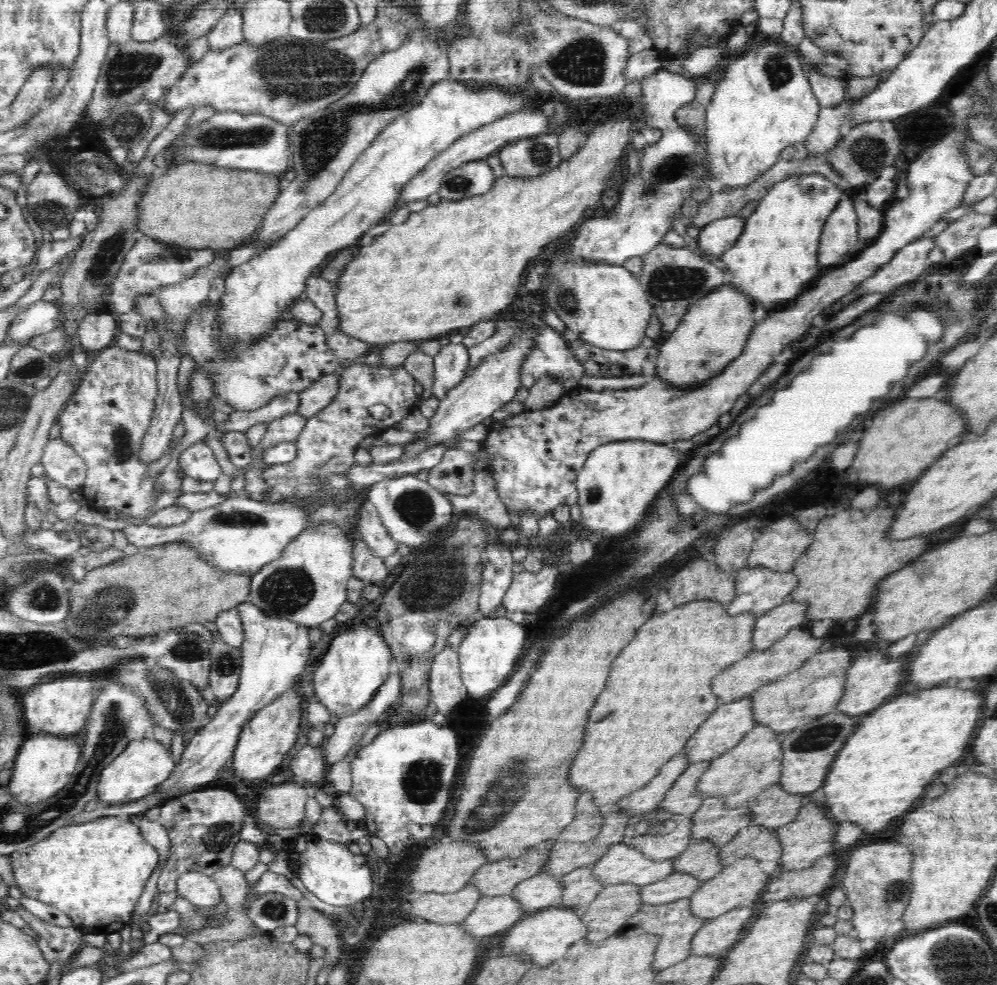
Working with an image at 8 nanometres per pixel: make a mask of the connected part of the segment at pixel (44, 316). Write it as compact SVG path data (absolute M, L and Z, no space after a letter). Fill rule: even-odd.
M39 300L12 320L5 341L28 344L33 336L58 329L62 318L57 302Z

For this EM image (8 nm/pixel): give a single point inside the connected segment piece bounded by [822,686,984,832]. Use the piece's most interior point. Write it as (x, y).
(921, 733)

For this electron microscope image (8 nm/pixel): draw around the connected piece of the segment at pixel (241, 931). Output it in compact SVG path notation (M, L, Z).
M228 865L213 872L211 878L216 882L221 891L222 900L226 902L227 912L224 916L202 930L195 933L185 933L185 940L203 945L212 941L242 941L248 937L262 934L263 931L257 928L254 922L248 918L247 906L251 897L249 896L248 881L246 881L245 872Z

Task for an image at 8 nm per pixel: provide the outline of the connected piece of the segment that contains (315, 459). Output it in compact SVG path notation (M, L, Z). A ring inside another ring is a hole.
M352 363L343 367L342 376L340 376L340 388L338 388L334 400L327 408L307 420L303 432L295 441L298 448L296 458L286 464L267 465L263 470L252 469L244 474L244 479L246 479L244 489L248 491L248 498L260 502L278 502L292 497L298 497L302 502L304 499L308 499L312 501L314 506L311 508L311 520L308 520L306 528L320 524L336 524L346 532L354 530L359 519L360 500L364 501L364 492L361 492L361 489L357 491L353 488L354 485L346 478L345 472L355 463L355 447L366 437L378 437L385 433L389 427L407 418L416 409L417 395L414 391L416 382L403 366L384 368ZM377 404L386 405L390 409L388 418L384 420L372 418L369 408Z

